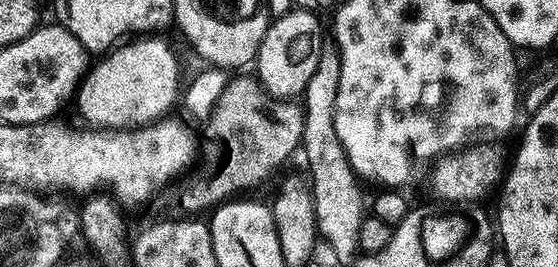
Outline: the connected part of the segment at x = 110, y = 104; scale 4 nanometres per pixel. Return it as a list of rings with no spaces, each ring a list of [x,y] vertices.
[[[149,35],[146,39],[137,39],[134,43],[122,42],[114,46],[108,53],[102,54],[101,59],[85,75],[85,80],[76,88],[77,107],[81,115],[90,123],[93,129],[134,129],[142,125],[152,124],[166,114],[173,102],[178,102],[177,78],[181,71],[177,68],[177,55],[173,47],[165,39],[157,35]]]

